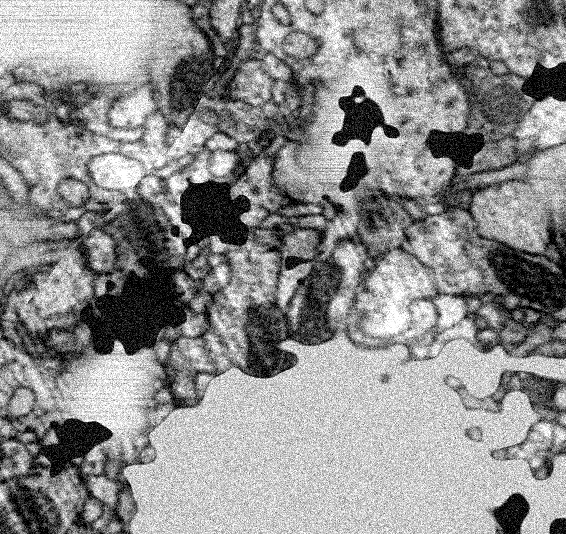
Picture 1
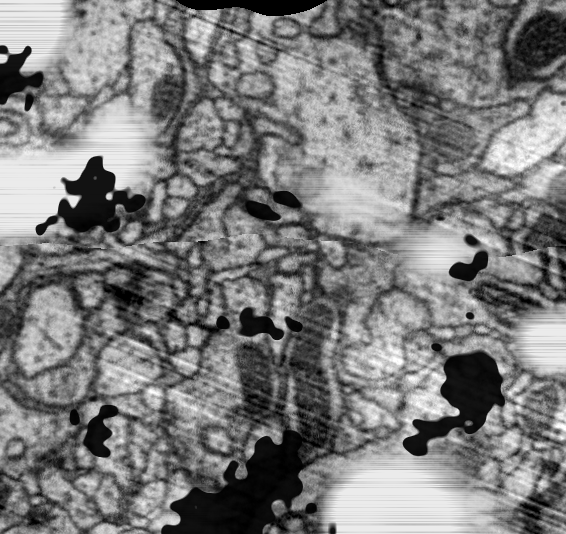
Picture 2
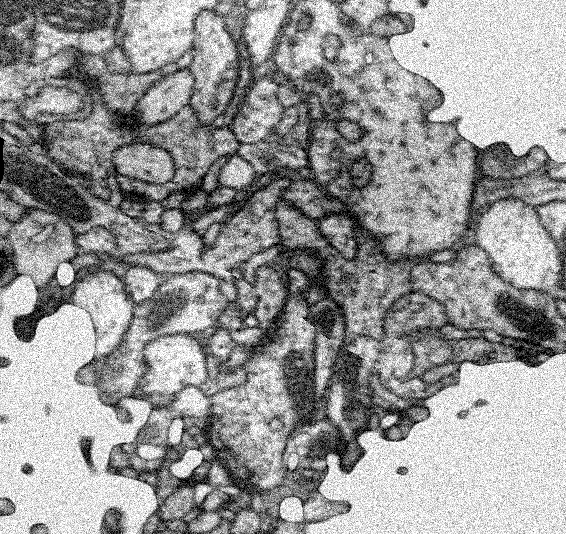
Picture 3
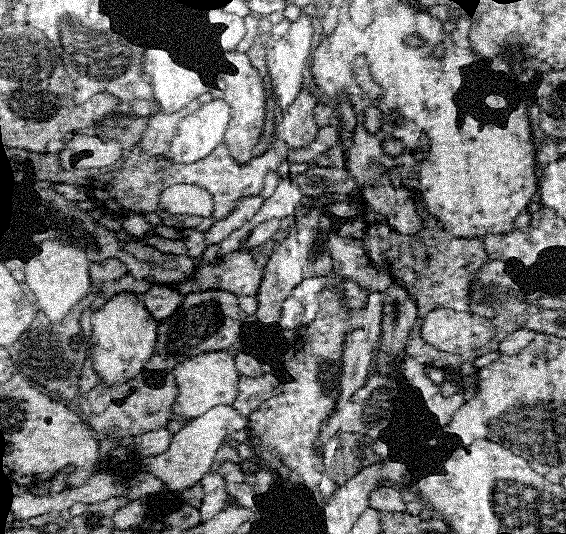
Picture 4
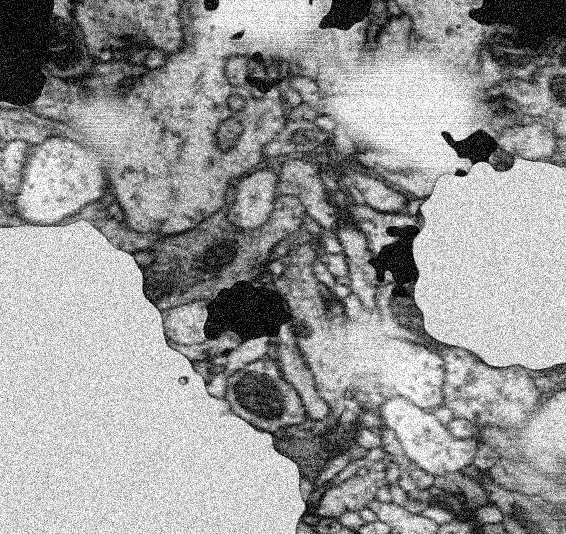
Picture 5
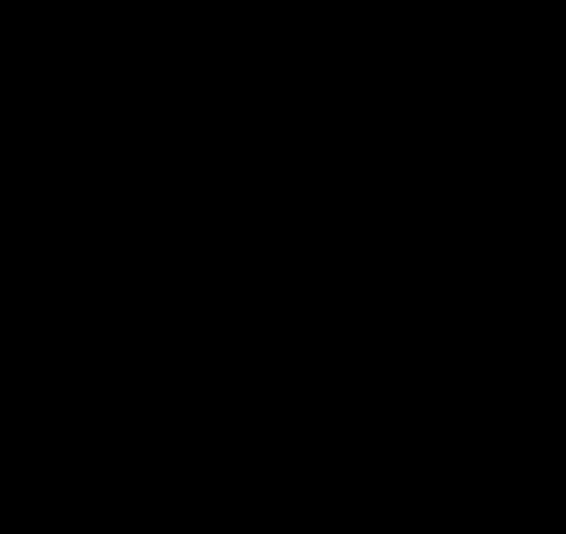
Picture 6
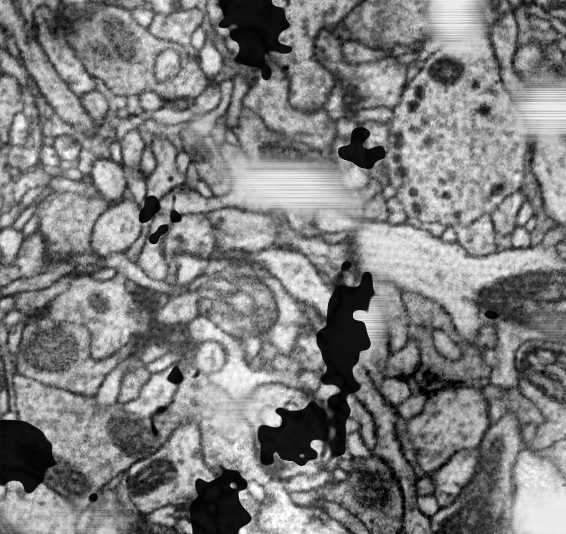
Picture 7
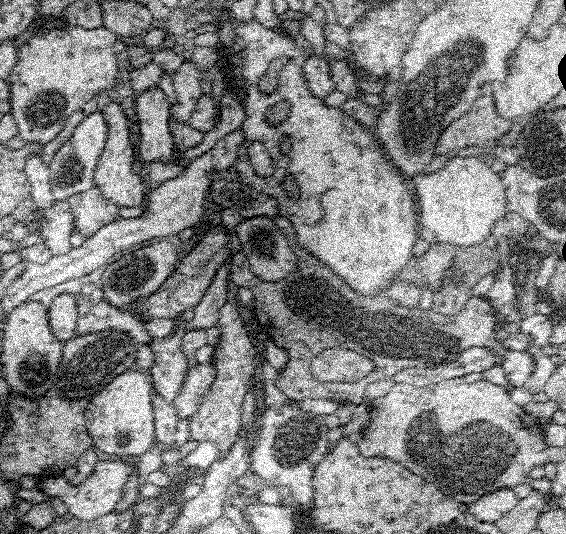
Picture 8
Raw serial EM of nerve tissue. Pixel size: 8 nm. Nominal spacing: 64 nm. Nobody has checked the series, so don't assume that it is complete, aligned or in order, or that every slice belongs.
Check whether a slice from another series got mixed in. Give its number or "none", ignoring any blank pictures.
7

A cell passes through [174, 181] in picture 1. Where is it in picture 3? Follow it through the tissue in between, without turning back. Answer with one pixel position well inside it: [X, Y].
[174, 220]

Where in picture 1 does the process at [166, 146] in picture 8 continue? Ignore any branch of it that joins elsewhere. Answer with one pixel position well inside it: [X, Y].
[227, 10]

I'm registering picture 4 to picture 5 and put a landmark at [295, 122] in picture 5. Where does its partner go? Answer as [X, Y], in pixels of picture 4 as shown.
[336, 166]

